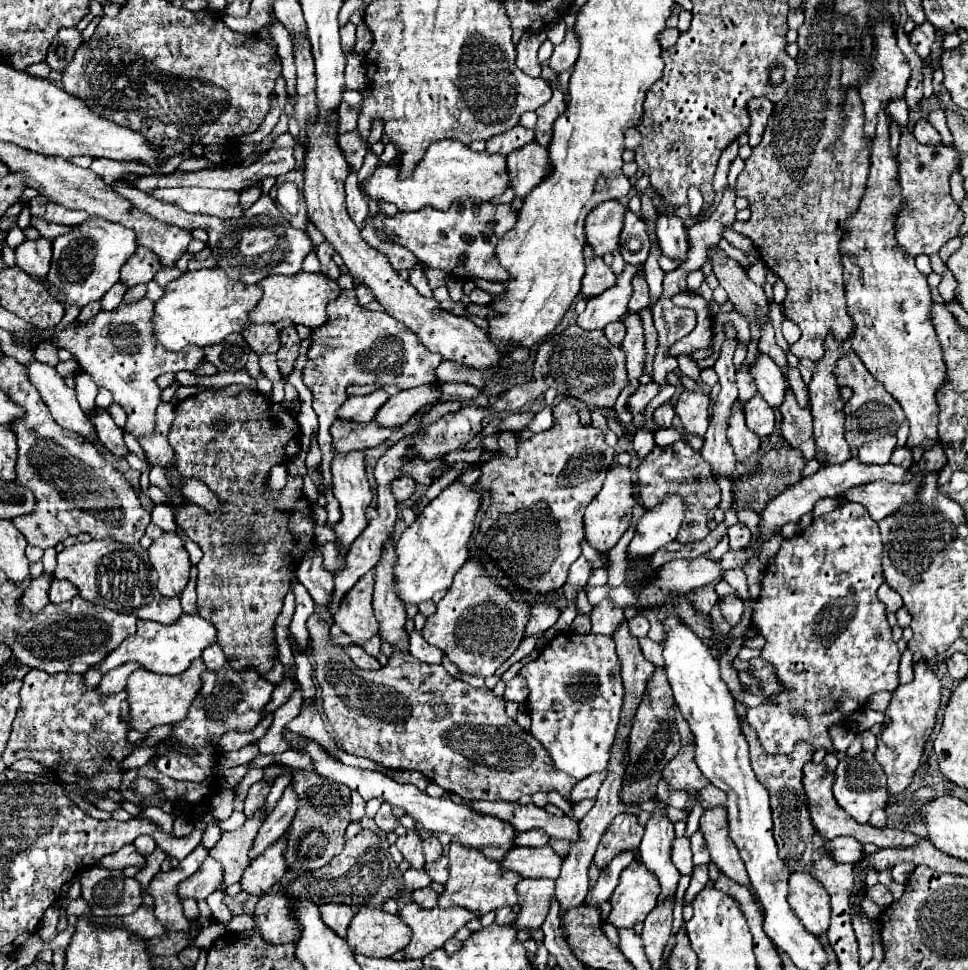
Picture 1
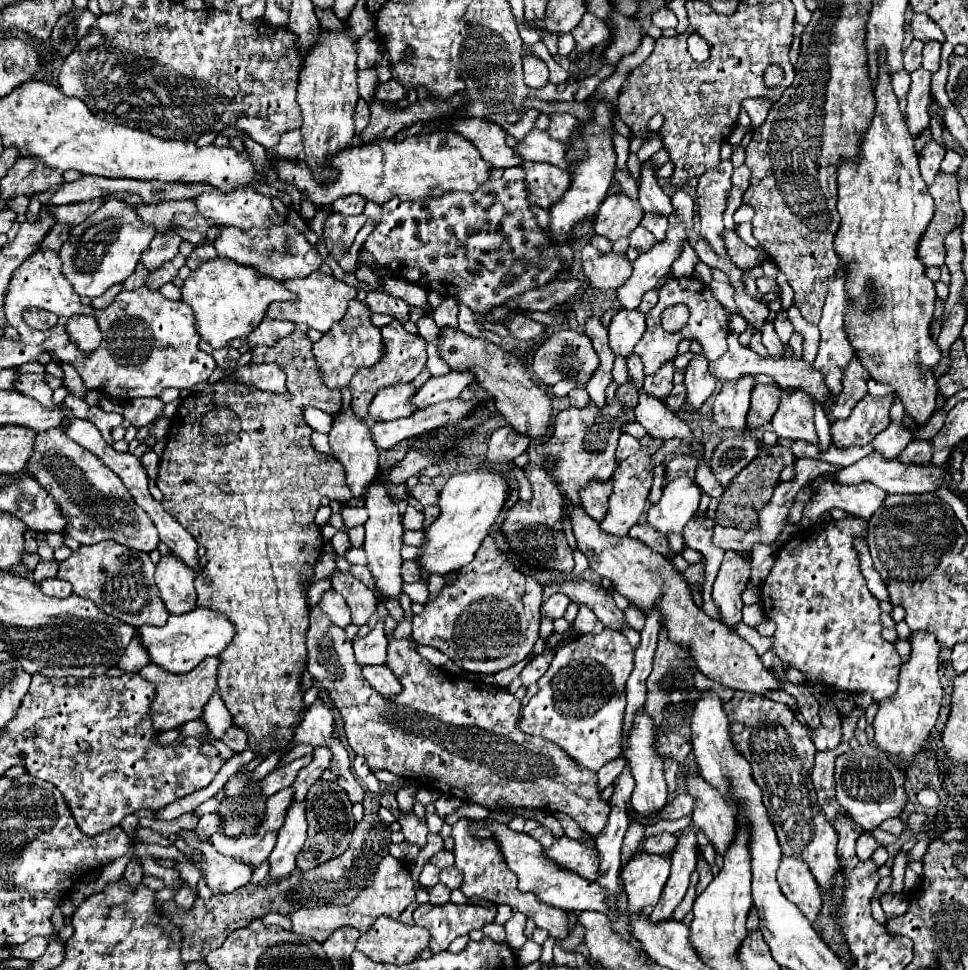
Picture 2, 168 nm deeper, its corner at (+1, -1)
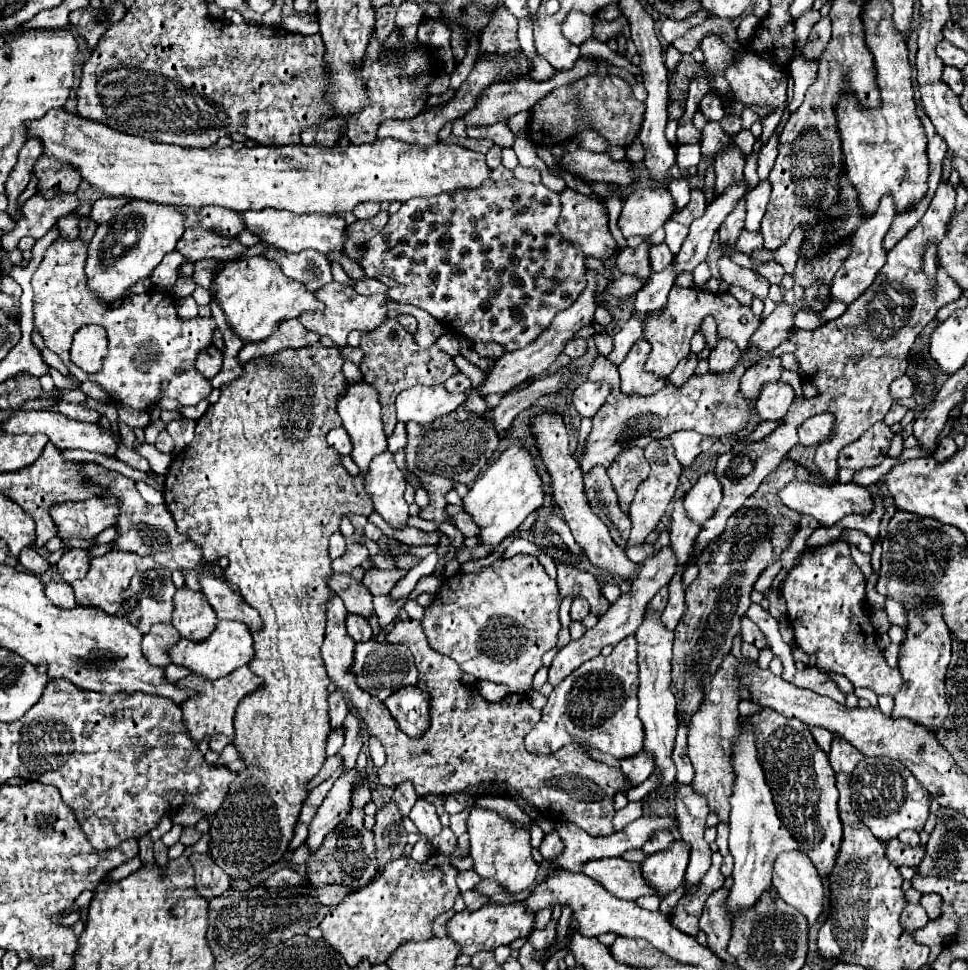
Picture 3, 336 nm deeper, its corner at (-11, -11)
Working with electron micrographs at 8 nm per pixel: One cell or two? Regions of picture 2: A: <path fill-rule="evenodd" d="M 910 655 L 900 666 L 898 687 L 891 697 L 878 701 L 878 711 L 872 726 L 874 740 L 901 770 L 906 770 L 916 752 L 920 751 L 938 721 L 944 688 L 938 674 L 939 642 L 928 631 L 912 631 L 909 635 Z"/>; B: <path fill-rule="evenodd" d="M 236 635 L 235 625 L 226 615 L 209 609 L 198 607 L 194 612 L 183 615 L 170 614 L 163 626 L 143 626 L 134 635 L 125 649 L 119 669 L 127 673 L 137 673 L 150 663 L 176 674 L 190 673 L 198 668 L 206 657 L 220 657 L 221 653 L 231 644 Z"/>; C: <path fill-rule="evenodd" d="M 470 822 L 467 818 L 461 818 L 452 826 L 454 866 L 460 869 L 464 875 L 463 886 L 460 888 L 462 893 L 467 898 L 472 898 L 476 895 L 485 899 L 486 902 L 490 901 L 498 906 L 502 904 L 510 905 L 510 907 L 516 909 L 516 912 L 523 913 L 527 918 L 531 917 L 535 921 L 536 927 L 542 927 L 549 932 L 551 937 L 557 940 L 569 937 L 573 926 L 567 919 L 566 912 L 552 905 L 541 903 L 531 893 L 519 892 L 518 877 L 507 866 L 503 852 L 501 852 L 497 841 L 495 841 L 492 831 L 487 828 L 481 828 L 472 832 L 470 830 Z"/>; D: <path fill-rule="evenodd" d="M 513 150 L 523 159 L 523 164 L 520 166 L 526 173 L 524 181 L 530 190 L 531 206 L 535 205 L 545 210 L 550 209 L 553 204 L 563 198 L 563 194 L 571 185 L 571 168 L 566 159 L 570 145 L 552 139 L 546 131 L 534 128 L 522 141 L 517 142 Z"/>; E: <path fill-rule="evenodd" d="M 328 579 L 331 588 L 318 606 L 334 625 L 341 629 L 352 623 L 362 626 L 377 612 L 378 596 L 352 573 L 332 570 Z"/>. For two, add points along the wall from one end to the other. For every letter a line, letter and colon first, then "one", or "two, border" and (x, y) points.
A: one
B: two, border (138, 631), (138, 639), (148, 652), (151, 662)
C: one
D: two, border (523, 160), (549, 162), (570, 170)
E: two, border (331, 586), (346, 603), (352, 622)

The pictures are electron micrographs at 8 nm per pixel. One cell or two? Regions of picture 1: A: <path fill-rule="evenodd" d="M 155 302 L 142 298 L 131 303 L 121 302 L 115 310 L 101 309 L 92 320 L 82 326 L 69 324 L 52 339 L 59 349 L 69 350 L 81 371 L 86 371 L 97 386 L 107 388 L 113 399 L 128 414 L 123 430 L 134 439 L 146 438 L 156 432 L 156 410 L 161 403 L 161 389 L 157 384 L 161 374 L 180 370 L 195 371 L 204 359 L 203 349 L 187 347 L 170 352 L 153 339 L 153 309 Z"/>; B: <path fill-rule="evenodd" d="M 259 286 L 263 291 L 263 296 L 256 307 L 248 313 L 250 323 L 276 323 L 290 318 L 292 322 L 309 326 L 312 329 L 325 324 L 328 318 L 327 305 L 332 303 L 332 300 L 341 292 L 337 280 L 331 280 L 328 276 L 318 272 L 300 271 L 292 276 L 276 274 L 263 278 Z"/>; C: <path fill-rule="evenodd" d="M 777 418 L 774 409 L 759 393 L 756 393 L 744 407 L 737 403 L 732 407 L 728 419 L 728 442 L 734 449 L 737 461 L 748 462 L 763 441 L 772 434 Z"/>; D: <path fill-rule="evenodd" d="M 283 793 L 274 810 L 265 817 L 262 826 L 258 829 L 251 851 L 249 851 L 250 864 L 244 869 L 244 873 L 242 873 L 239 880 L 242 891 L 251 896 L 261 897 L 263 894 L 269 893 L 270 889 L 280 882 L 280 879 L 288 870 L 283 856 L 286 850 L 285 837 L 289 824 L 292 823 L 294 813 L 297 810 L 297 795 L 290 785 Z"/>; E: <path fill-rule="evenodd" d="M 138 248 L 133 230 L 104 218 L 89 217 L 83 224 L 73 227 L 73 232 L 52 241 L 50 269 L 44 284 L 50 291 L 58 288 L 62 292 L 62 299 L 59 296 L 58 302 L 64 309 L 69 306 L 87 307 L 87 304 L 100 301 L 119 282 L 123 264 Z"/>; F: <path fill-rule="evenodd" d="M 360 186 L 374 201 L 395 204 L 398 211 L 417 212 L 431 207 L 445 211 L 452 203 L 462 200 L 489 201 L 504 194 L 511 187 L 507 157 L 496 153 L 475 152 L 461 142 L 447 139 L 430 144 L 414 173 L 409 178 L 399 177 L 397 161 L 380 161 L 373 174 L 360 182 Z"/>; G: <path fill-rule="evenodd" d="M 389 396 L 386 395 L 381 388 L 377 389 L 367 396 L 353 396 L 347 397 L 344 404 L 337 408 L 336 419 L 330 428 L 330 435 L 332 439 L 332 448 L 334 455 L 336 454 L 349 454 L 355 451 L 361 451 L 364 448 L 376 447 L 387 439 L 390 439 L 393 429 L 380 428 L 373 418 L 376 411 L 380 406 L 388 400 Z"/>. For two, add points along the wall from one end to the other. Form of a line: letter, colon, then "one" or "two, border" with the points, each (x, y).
A: one
B: one
C: two, border (743, 407), (745, 425), (763, 440)
D: two, border (285, 835), (283, 834), (250, 861)
E: one
F: one
G: two, border (336, 419), (348, 419), (357, 423), (373, 421)

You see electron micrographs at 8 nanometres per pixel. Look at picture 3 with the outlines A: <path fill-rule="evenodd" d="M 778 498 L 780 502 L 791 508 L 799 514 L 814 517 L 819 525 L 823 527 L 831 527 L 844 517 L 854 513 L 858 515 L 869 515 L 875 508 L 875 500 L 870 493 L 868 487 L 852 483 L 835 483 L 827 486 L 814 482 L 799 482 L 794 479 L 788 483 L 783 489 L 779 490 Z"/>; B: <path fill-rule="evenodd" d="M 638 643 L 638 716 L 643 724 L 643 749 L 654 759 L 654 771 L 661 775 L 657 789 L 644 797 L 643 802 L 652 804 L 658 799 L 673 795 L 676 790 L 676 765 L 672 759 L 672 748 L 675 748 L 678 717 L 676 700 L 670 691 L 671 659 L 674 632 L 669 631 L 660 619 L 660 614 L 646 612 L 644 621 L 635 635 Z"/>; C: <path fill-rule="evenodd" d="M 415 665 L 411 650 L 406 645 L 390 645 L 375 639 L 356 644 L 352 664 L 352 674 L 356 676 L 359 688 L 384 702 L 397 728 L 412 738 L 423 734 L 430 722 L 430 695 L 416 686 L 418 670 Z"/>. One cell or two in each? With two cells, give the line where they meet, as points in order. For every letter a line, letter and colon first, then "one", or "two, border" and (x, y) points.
A: one
B: one
C: two, border (415, 686), (401, 686), (383, 701)

